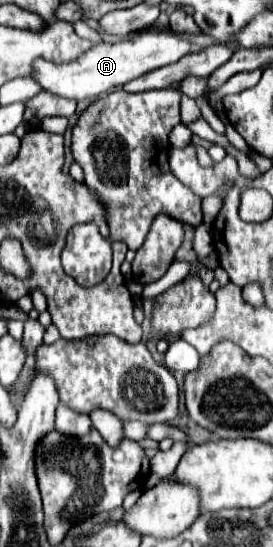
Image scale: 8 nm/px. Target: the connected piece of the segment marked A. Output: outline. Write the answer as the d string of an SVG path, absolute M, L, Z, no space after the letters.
M143 30L143 34L135 34L133 38L125 38L117 44L105 42L101 46L93 46L87 54L79 56L71 64L53 64L53 62L45 62L45 60L37 60L33 80L39 82L43 86L43 90L61 94L63 98L95 100L103 92L111 92L115 88L121 88L129 80L139 78L141 74L147 74L161 66L173 64L189 52L191 52L191 44L181 34Z

